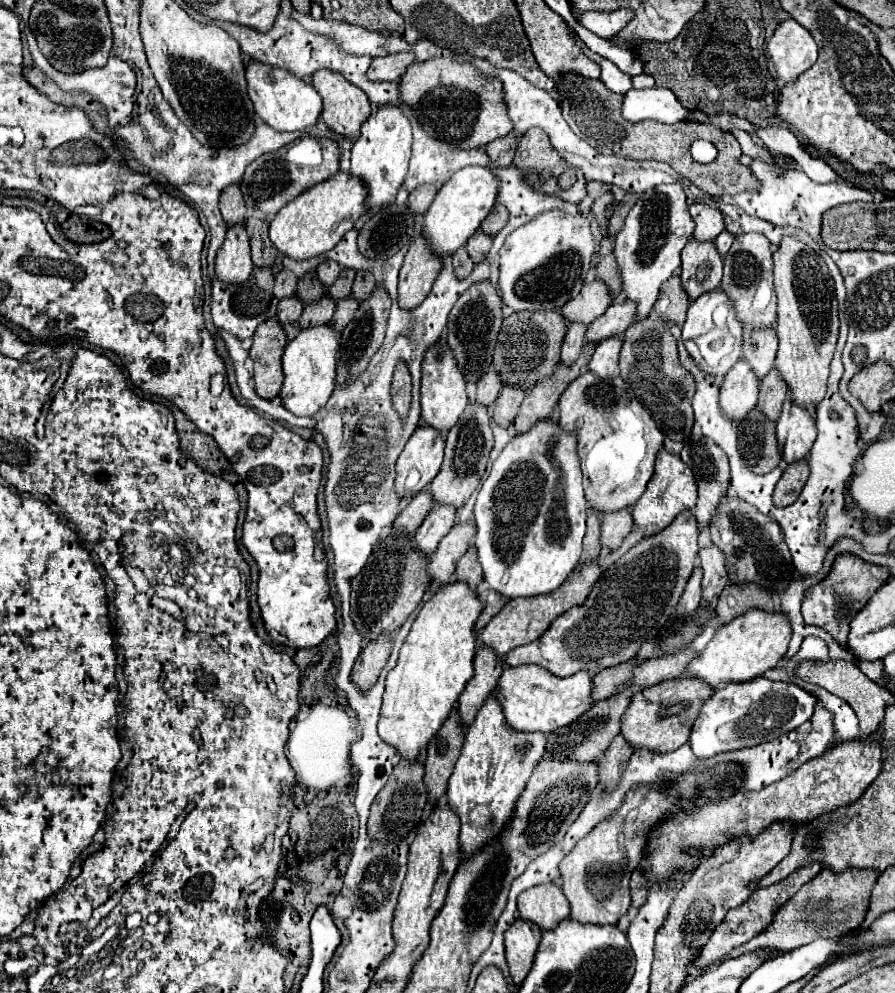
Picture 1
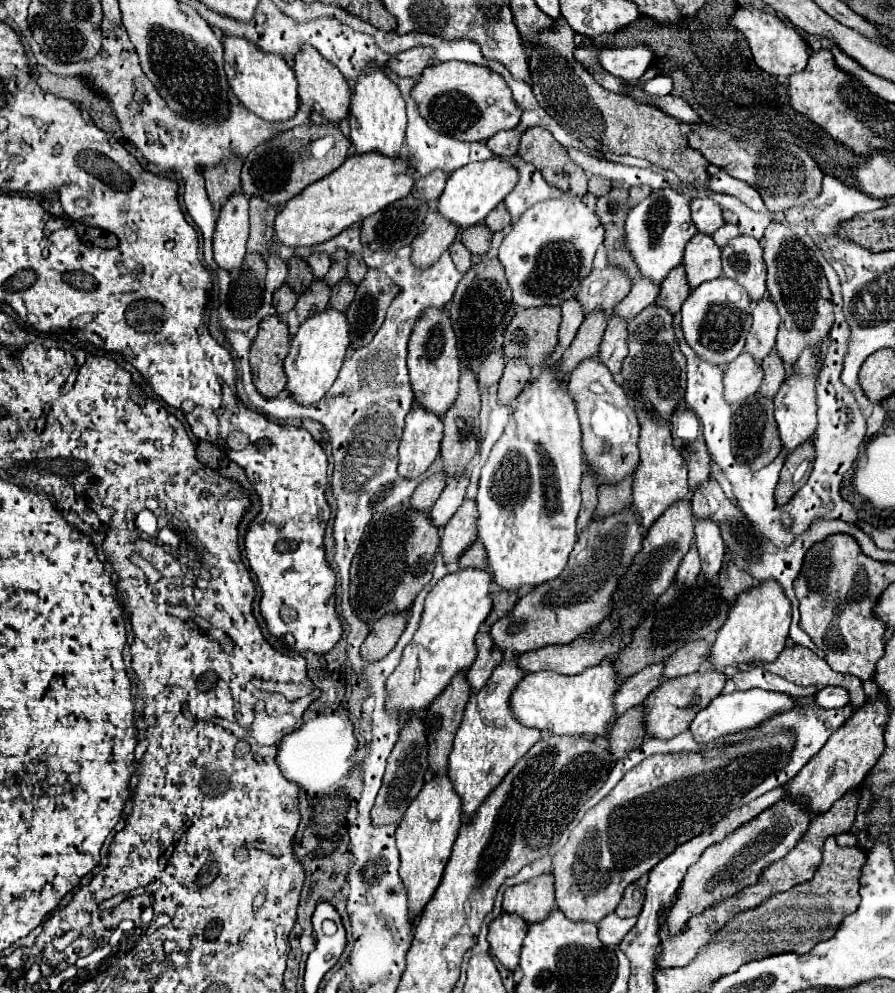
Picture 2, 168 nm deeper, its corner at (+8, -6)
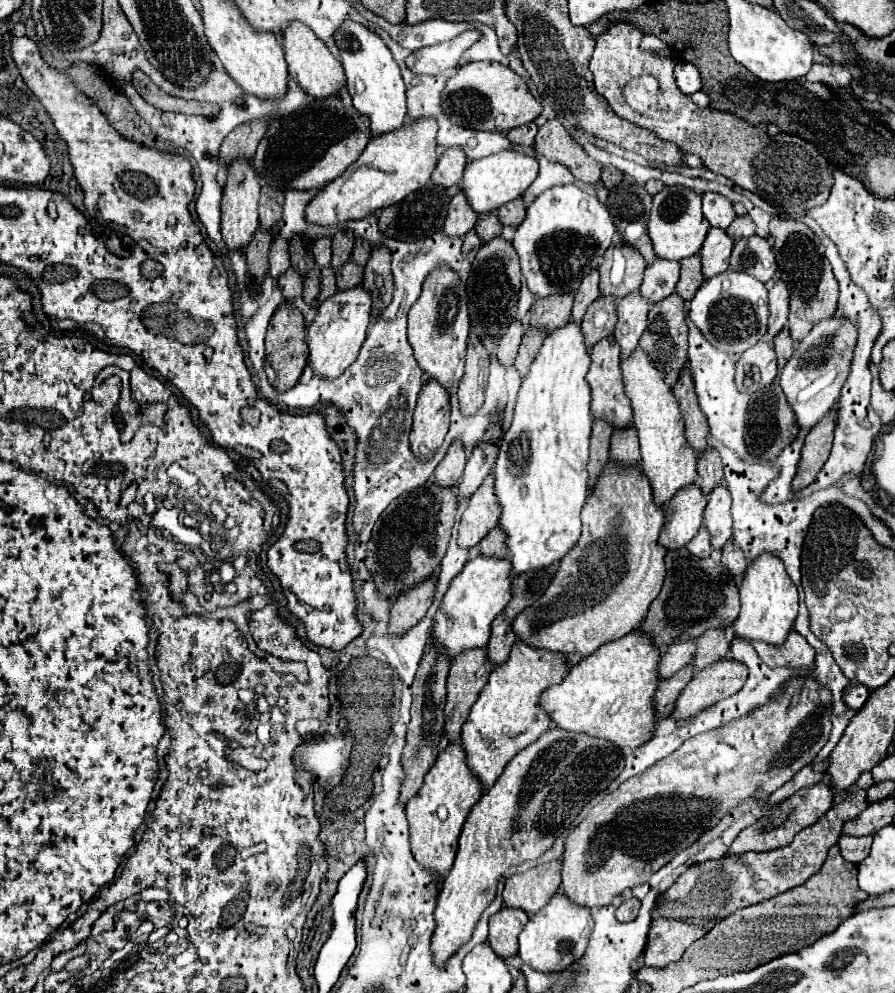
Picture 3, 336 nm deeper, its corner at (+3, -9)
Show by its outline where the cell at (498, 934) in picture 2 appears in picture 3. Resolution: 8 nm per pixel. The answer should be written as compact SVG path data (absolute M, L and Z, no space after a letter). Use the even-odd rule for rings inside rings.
M503 907L499 913L489 917L489 945L493 951L509 959L517 955L517 937L525 927L527 913L523 909L509 909Z

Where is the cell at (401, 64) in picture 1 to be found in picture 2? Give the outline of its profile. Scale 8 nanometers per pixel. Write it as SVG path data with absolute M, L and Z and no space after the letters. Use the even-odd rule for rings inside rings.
M420 46L392 56L388 60L388 68L400 78L418 78L420 72L430 64L430 58L432 58L432 50Z

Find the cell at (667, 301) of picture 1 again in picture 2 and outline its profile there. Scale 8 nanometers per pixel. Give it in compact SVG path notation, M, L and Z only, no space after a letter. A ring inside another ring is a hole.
M680 264L660 284L656 306L666 308L674 316L674 314L680 312L680 306L684 304L688 294L690 294L690 288L688 288L686 278L684 278L684 266Z

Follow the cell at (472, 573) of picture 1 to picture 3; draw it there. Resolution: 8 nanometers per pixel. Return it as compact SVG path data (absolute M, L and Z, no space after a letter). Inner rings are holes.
M495 527L489 535L483 537L481 541L481 553L483 555L489 555L489 557L509 557L509 549L505 545L505 531L501 527Z

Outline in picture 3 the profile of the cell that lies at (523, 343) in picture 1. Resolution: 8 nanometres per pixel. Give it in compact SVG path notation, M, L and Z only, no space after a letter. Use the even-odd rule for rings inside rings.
M573 293L539 297L529 311L531 325L545 327L547 333L551 333L553 329L557 329L557 327L565 325L565 321L569 321L571 305L573 305Z

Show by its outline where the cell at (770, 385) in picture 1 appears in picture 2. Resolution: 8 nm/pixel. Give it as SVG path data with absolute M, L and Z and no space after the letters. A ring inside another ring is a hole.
M772 350L764 360L762 360L762 370L764 370L764 380L760 384L760 394L766 398L774 398L778 388L782 386L784 378L786 378L786 368L784 364L778 360L776 350Z

